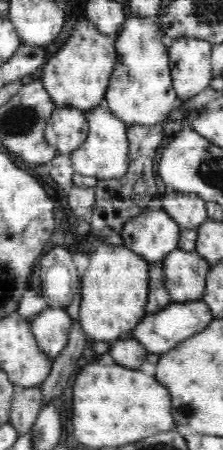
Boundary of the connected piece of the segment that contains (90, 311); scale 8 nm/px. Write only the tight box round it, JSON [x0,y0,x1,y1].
[78,243,149,343]

